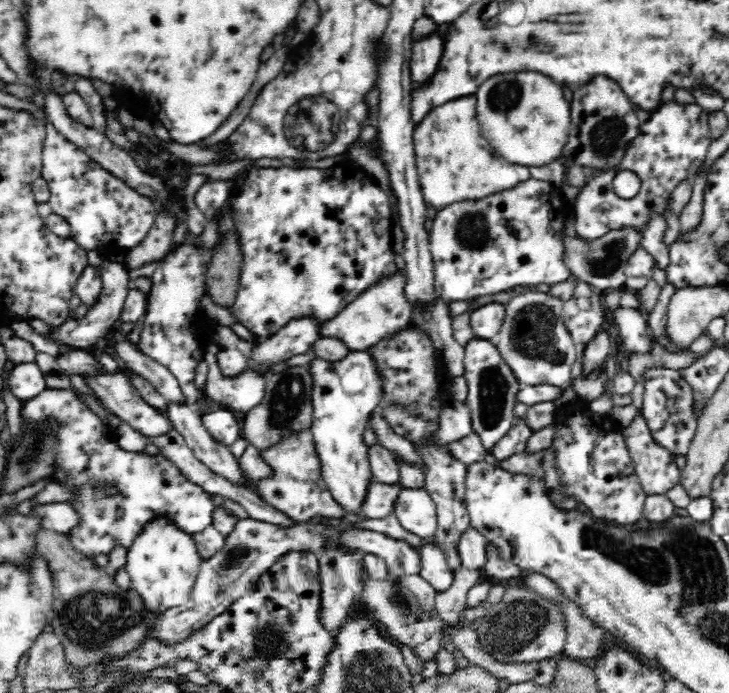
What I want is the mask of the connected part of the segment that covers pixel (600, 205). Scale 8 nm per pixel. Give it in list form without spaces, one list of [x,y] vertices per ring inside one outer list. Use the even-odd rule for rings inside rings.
[[[672,100],[662,102],[660,108],[650,113],[642,132],[638,135],[638,140],[634,146],[626,152],[622,159],[620,168],[610,171],[600,171],[595,173],[589,181],[580,188],[579,194],[574,202],[575,236],[582,239],[584,243],[593,242],[600,239],[607,232],[614,229],[626,228],[626,226],[646,227],[651,220],[653,213],[664,214],[667,201],[670,199],[671,192],[676,188],[678,182],[691,180],[702,160],[706,158],[710,144],[713,142],[711,132],[708,127],[708,116],[703,107],[697,104],[679,104]],[[618,170],[632,170],[640,178],[640,190],[634,198],[620,198],[614,192],[613,178]]]

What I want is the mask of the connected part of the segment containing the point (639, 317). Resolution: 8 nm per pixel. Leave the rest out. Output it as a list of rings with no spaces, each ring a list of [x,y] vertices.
[[[618,308],[612,312],[617,324],[618,338],[623,346],[634,354],[646,354],[652,350],[654,340],[648,328],[647,317],[643,310]]]

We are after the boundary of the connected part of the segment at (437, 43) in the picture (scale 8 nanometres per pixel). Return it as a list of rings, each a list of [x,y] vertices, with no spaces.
[[[430,36],[430,40],[416,39],[410,61],[413,89],[432,82],[442,56],[442,42],[438,36]]]

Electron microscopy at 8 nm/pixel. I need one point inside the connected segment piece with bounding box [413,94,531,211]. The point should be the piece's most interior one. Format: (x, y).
(451, 159)

